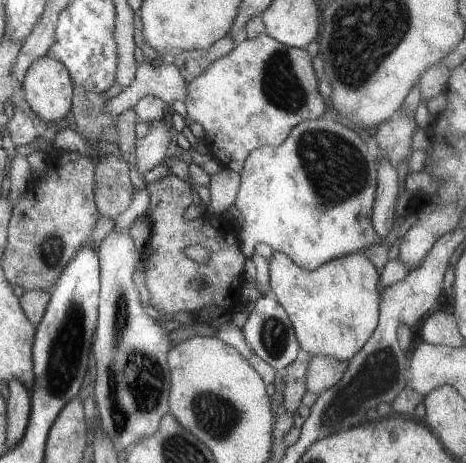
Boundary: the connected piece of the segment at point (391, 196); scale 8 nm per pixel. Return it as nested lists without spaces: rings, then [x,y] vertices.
[[[385,157],[377,160],[376,189],[371,213],[371,224],[376,235],[383,239],[393,224],[397,200],[397,173]]]

